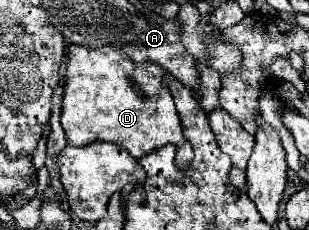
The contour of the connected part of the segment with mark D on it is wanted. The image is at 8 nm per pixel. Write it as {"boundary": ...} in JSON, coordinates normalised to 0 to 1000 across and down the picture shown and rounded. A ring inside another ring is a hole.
{"boundary":[[[230,191],[230,200],[223,200],[223,209],[217,209],[217,296],[210,296],[210,365],[204,365],[204,443],[197,443],[197,548],[204,548],[204,565],[210,565],[210,600],[217,600],[217,626],[223,626],[223,635],[275,635],[275,626],[288,626],[288,617],[301,617],[301,609],[320,609],[320,617],[366,617],[366,626],[379,626],[379,635],[392,635],[392,643],[398,643],[398,652],[411,652],[411,661],[417,661],[417,670],[424,670],[424,678],[430,678],[430,687],[456,687],[456,678],[469,678],[469,670],[482,670],[482,661],[495,661],[495,652],[508,652],[508,643],[521,643],[521,635],[534,635],[534,626],[566,626],[566,635],[573,635],[573,722],[579,722],[579,730],[605,730],[605,722],[612,722],[612,704],[618,704],[618,687],[625,687],[625,652],[618,652],[618,635],[612,635],[612,617],[605,617],[605,609],[599,609],[599,600],[592,600],[592,565],[586,565],[586,530],[579,530],[579,496],[573,496],[573,478],[566,478],[566,443],[560,443],[560,417],[553,417],[553,400],[547,400],[547,383],[540,383],[540,374],[534,374],[534,365],[528,365],[528,330],[534,330],[534,322],[540,322],[540,304],[528,304],[528,296],[521,296],[521,287],[502,287],[502,278],[489,278],[489,348],[482,348],[482,296],[469,296],[469,304],[463,304],[463,322],[443,322],[443,313],[437,313],[437,339],[430,339],[430,313],[424,313],[424,287],[417,287],[417,278],[424,278],[424,261],[417,261],[417,252],[411,252],[411,243],[405,243],[405,226],[398,226],[398,217],[385,217],[385,209],[366,209],[366,200],[327,200],[327,209],[288,209],[288,200],[249,200],[249,191]],[[424,339],[430,339],[430,348],[437,348],[437,357],[443,357],[443,365],[450,365],[450,383],[456,383],[456,391],[463,391],[463,409],[469,409],[469,426],[463,426],[463,417],[450,417],[450,409],[443,409],[443,400],[437,400],[437,391],[430,391],[430,365],[424,365],[424,357],[417,357],[417,348],[424,348]]]}

